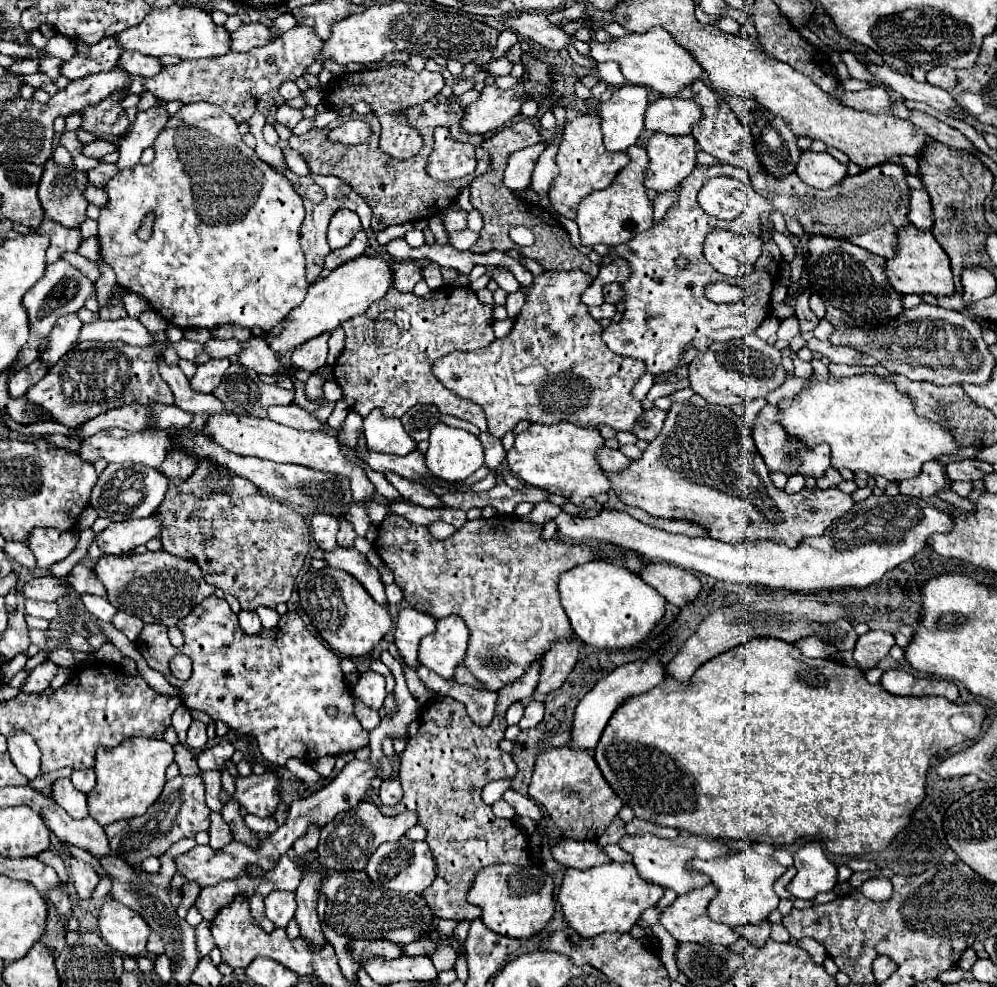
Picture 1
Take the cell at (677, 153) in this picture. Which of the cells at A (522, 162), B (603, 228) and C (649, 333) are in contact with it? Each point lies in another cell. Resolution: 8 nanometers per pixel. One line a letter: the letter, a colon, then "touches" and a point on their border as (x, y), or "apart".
A: apart
B: touches (646, 168)
C: touches (689, 173)

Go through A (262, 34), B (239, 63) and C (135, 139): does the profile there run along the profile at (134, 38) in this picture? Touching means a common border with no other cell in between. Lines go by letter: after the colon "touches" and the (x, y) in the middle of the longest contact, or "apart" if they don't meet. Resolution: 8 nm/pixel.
A: touches (231, 42)
B: touches (207, 57)
C: apart

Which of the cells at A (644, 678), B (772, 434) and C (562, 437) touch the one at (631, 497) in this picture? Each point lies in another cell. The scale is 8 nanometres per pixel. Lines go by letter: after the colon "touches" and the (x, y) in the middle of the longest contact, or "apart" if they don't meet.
A: apart
B: touches (758, 451)
C: touches (610, 482)

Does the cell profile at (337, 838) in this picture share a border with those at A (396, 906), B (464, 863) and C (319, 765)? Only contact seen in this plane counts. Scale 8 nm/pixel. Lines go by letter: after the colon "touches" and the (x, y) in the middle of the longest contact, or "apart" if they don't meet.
A: touches (331, 867)
B: touches (399, 813)
C: apart

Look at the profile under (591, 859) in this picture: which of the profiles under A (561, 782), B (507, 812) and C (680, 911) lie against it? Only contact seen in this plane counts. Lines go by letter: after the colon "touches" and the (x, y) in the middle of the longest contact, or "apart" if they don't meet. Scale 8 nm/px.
A: touches (577, 839)
B: apart
C: apart

